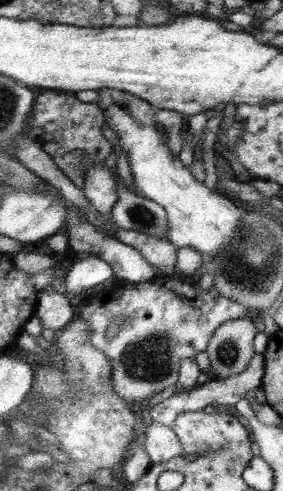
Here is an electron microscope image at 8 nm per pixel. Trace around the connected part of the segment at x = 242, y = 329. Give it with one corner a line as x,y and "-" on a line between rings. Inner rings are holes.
252,319
229,320
216,329
205,351
217,378
228,378
246,370
255,355
254,323

